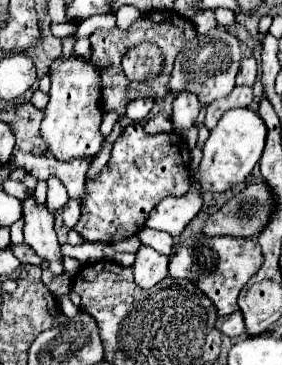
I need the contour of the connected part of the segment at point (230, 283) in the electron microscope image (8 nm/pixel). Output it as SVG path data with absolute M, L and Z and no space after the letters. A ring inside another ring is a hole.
M196 233L192 237L182 239L176 245L176 253L170 255L170 261L168 261L168 273L176 279L188 279L196 283L196 287L202 289L218 309L218 317L224 317L238 309L238 303L236 303L238 291L260 269L262 261L264 259L262 259L260 245L254 239L208 237L204 233Z

